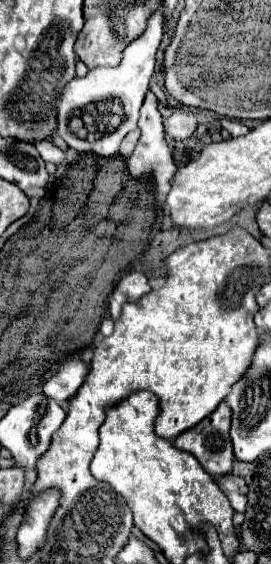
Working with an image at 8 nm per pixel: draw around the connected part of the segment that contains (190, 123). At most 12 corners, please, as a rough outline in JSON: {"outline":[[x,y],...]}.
{"outline":[[175,111],[165,119],[173,139],[189,139],[197,131],[197,117]]}

